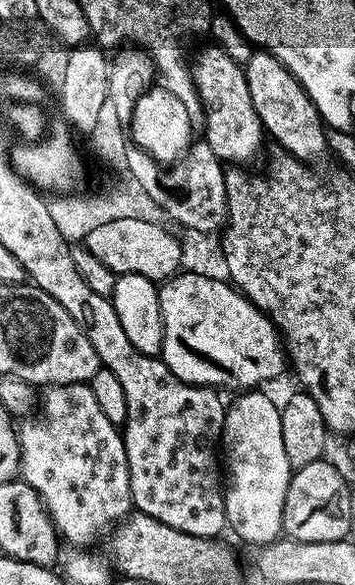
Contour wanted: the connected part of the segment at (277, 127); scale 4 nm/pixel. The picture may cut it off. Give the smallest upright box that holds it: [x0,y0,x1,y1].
[243,50,329,166]

